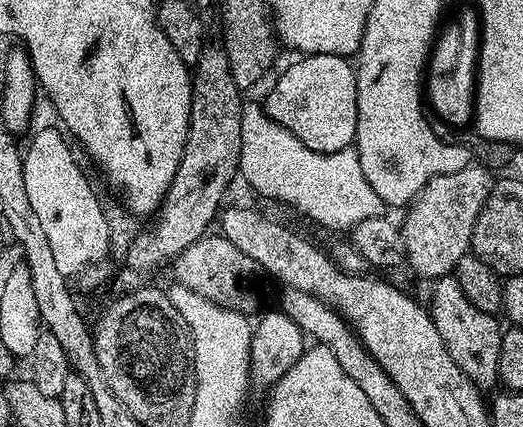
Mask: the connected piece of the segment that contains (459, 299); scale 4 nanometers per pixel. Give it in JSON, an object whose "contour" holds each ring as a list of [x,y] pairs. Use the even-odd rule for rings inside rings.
{"contour":[[[453,274],[441,276],[435,280],[433,287],[432,299],[428,301],[429,315],[441,334],[442,343],[446,345],[450,357],[480,390],[487,391],[496,387],[499,382],[502,325],[499,325],[495,316],[483,313],[466,298]]]}

